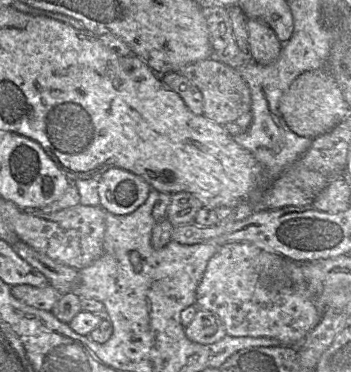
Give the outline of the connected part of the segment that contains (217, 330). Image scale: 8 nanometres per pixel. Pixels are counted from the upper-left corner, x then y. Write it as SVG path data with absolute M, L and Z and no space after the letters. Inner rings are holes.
M199 310L185 328L186 337L198 344L213 344L226 336L223 323L213 313Z

